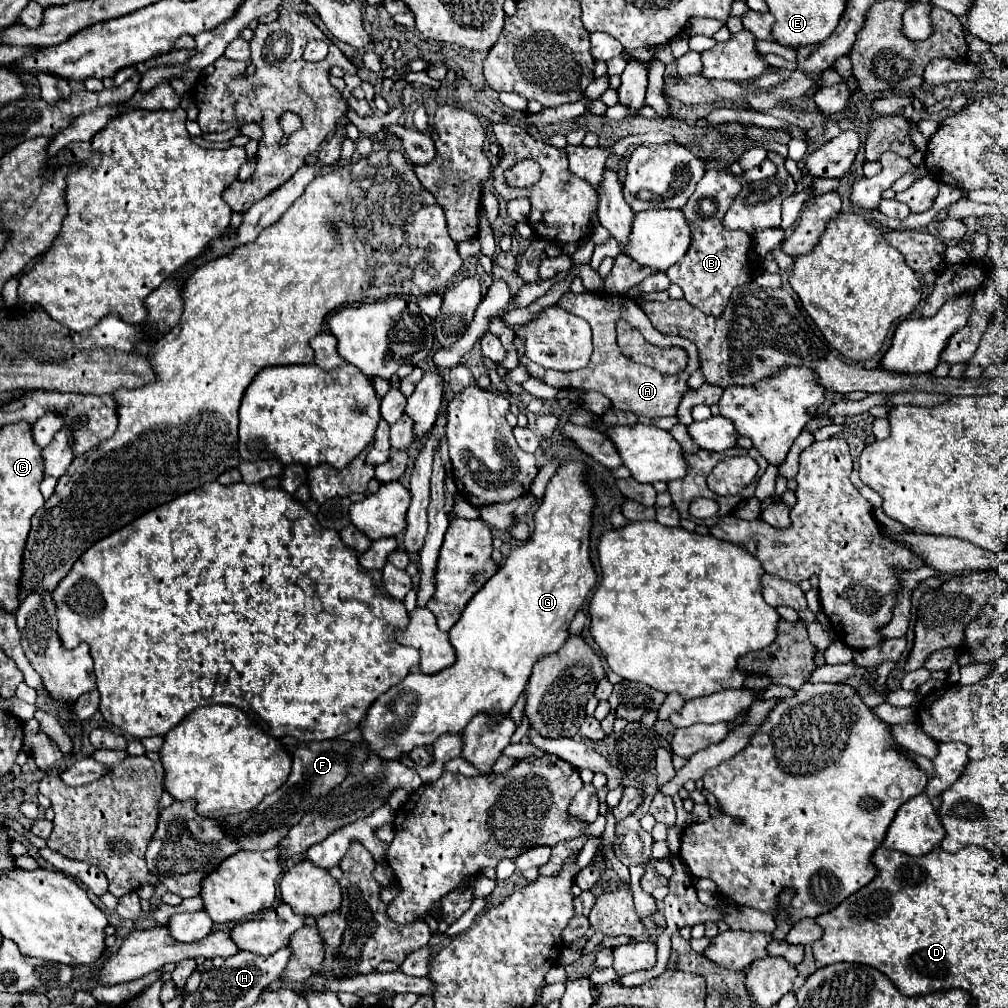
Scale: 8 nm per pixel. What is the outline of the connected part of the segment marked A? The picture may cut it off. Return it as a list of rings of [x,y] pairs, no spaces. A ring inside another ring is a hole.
[[[566,291],[556,305],[562,307],[562,309],[566,309],[566,311],[570,311],[572,315],[582,317],[584,321],[590,323],[590,327],[592,327],[592,343],[594,343],[592,359],[590,359],[590,363],[584,369],[570,371],[570,373],[554,371],[554,369],[544,369],[544,367],[536,365],[534,361],[530,361],[524,355],[524,339],[522,337],[516,337],[514,339],[514,349],[518,353],[518,365],[526,367],[526,371],[530,373],[530,377],[536,377],[536,379],[540,379],[546,385],[556,387],[556,389],[586,389],[586,391],[598,391],[598,393],[606,395],[612,401],[612,407],[614,409],[630,411],[636,417],[644,415],[644,417],[650,417],[652,419],[652,417],[676,415],[676,407],[678,407],[682,395],[688,391],[686,381],[698,369],[698,363],[700,363],[696,345],[688,343],[688,339],[660,335],[652,327],[650,319],[640,309],[640,305],[634,299],[626,297],[626,295],[610,295],[610,293],[604,293],[604,291],[602,293],[592,293],[592,291],[572,293],[572,291]],[[618,319],[626,319],[632,327],[636,327],[650,345],[656,345],[656,347],[682,347],[688,353],[688,365],[686,365],[686,369],[680,371],[680,373],[674,373],[674,375],[664,375],[664,373],[660,373],[660,371],[656,371],[652,367],[634,363],[628,357],[624,357],[620,353],[618,343],[616,343],[616,321]]]

